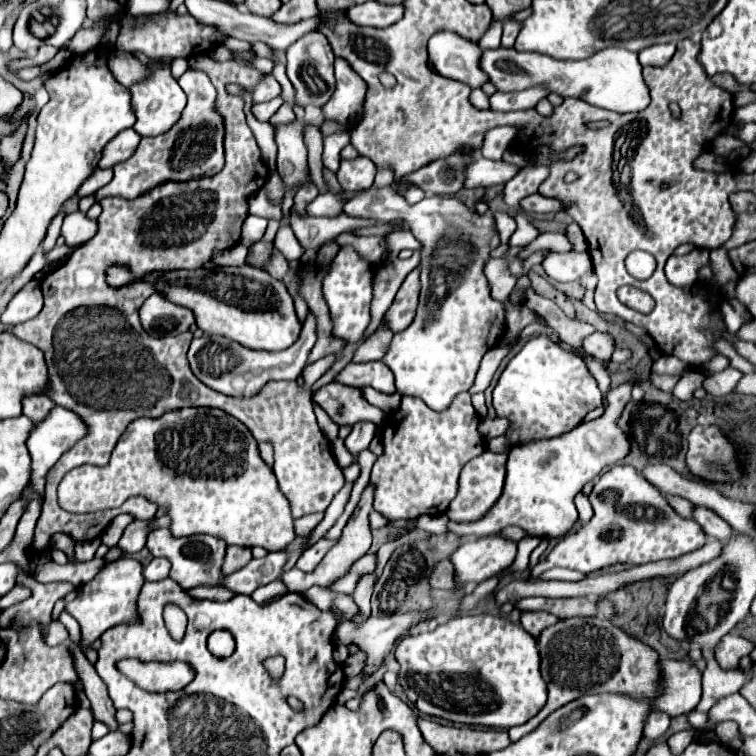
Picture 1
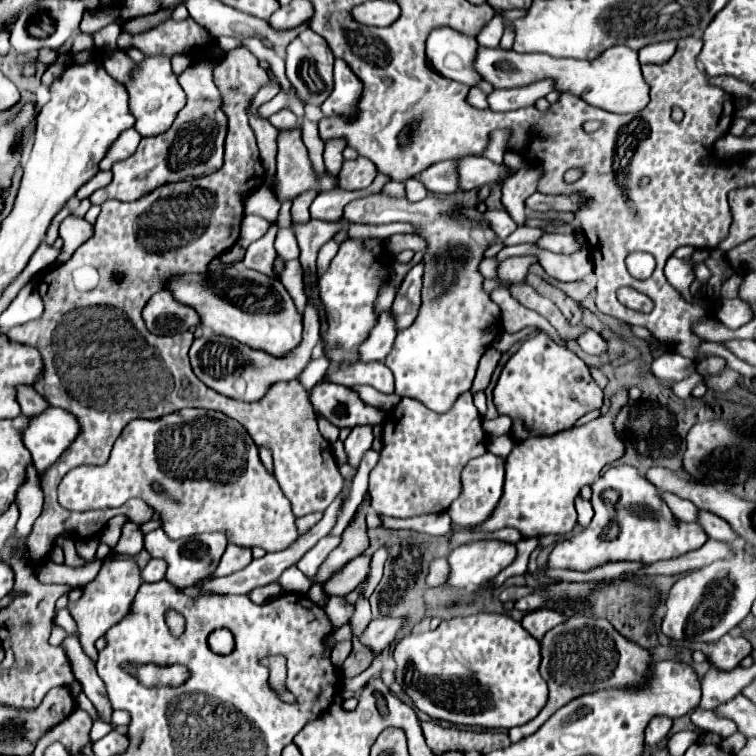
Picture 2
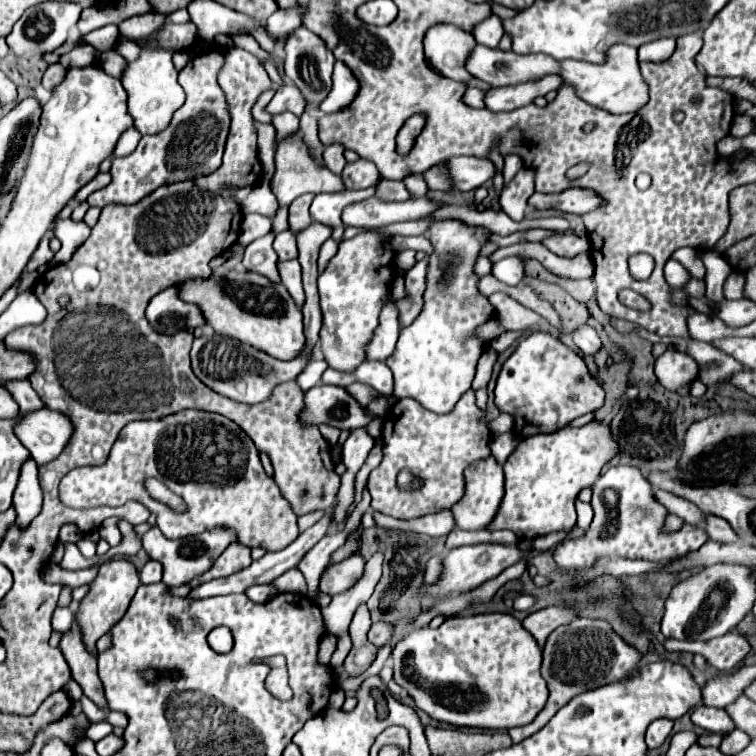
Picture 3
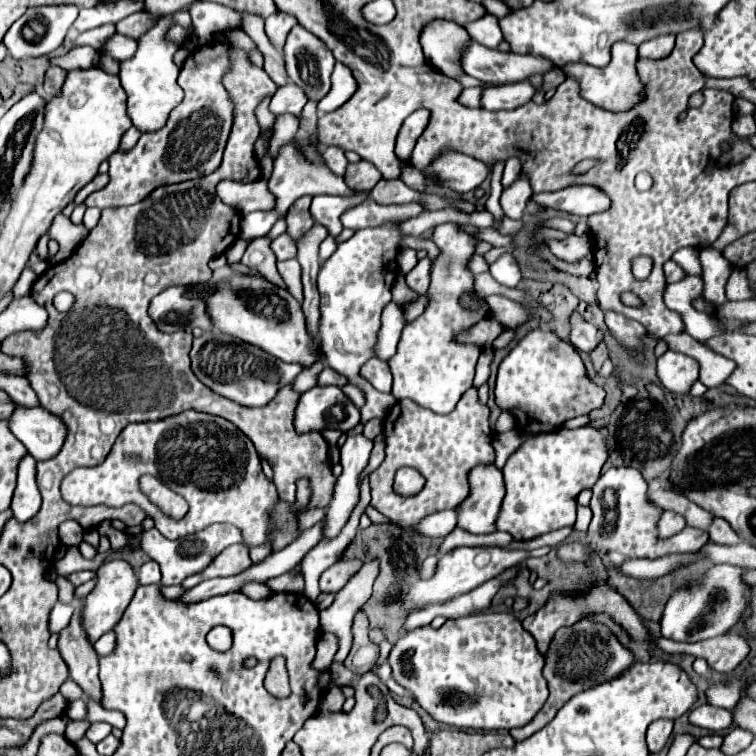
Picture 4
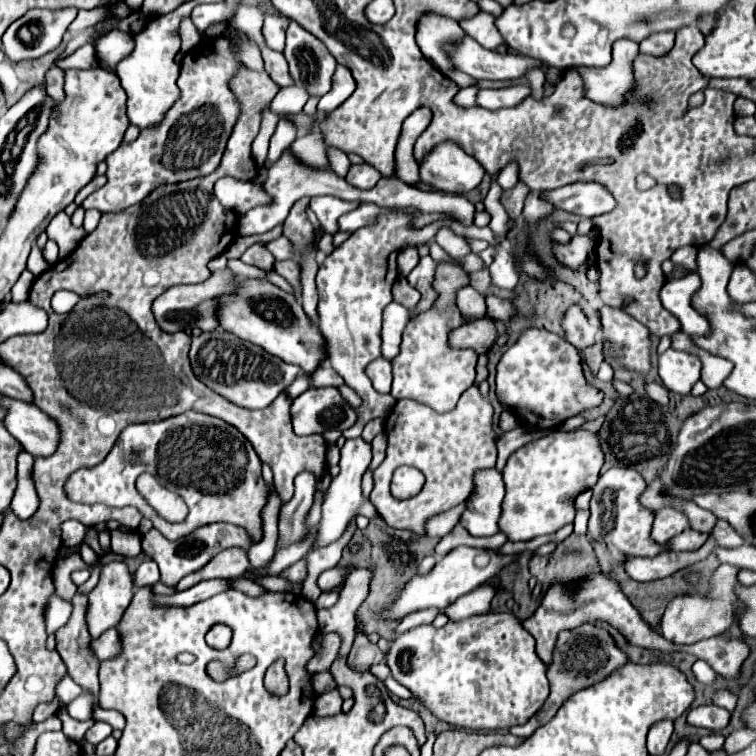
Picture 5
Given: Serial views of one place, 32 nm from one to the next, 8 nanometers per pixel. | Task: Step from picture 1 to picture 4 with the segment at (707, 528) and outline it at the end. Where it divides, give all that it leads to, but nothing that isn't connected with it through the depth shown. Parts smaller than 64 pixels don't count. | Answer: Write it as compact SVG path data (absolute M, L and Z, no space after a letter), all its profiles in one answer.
M712 518L710 526L708 526L708 534L710 534L710 540L716 542L716 544L726 544L726 546L730 546L730 544L738 544L738 542L740 542L738 534L736 534L736 532L730 528L730 524L728 524L726 520L722 520L722 518Z

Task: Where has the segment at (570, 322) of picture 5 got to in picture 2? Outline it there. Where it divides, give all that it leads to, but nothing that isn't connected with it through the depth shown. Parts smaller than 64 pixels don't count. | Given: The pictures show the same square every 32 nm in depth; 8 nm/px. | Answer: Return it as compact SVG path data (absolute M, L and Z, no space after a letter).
M590 330L586 334L582 334L578 338L578 344L580 348L586 352L586 354L592 354L592 356L602 356L602 354L608 354L608 342L606 338L602 338L598 332Z

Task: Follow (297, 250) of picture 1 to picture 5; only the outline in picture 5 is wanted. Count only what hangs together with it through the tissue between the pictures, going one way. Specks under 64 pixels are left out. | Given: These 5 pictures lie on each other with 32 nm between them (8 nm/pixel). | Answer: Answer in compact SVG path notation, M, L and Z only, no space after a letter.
M280 236L280 238L266 243L266 248L270 250L276 260L286 260L294 256L292 242L286 236Z

